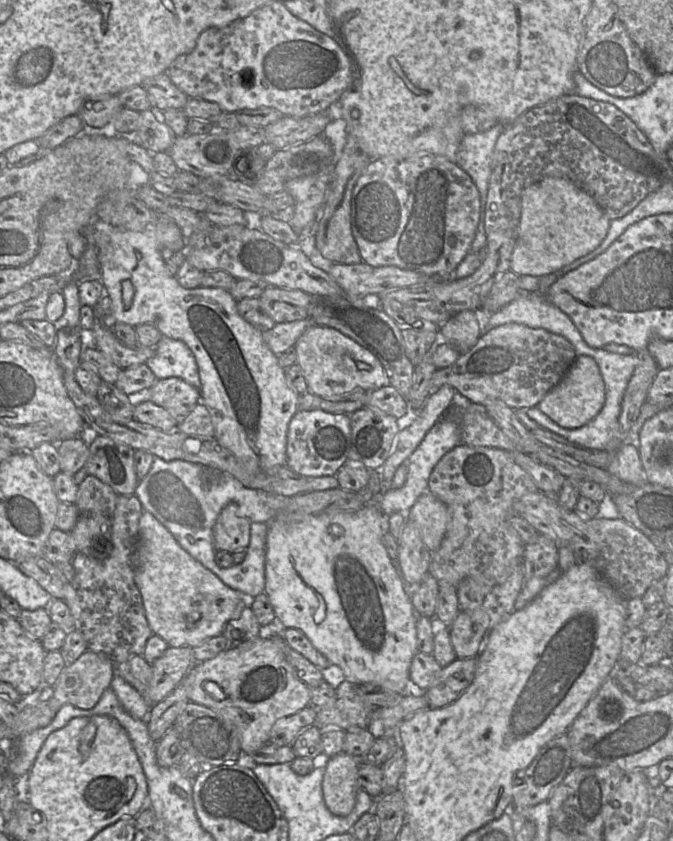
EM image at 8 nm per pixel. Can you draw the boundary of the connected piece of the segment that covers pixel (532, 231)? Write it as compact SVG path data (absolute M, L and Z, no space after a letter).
M546 177L528 186L521 197L521 216L509 270L542 277L590 253L605 238L611 220L599 204L573 181Z

